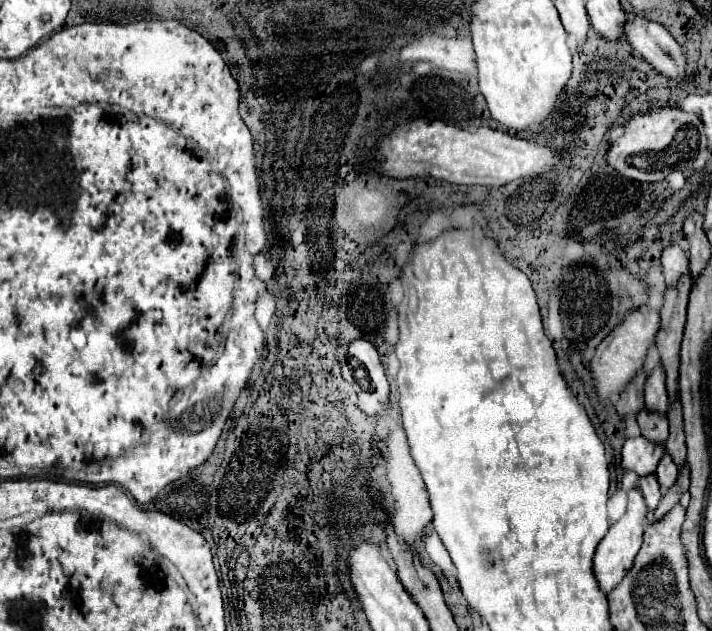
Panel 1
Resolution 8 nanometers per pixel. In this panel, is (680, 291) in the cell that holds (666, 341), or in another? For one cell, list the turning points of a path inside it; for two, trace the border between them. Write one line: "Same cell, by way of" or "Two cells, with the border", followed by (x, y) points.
Same cell, by way of (677, 319)

